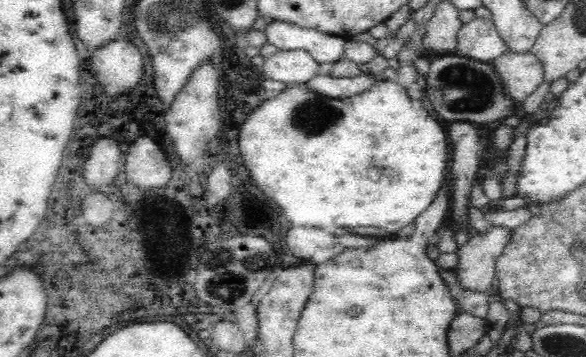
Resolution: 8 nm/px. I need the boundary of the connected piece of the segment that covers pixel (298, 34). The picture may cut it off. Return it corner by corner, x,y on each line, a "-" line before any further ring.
282,20
268,21
266,29
264,30
267,36
267,43
274,44
279,51
291,51
292,49
302,49
308,51
316,62
322,66
329,66
341,58
343,53
343,46
346,38
336,35
322,34
314,29
302,28
298,25
287,23

